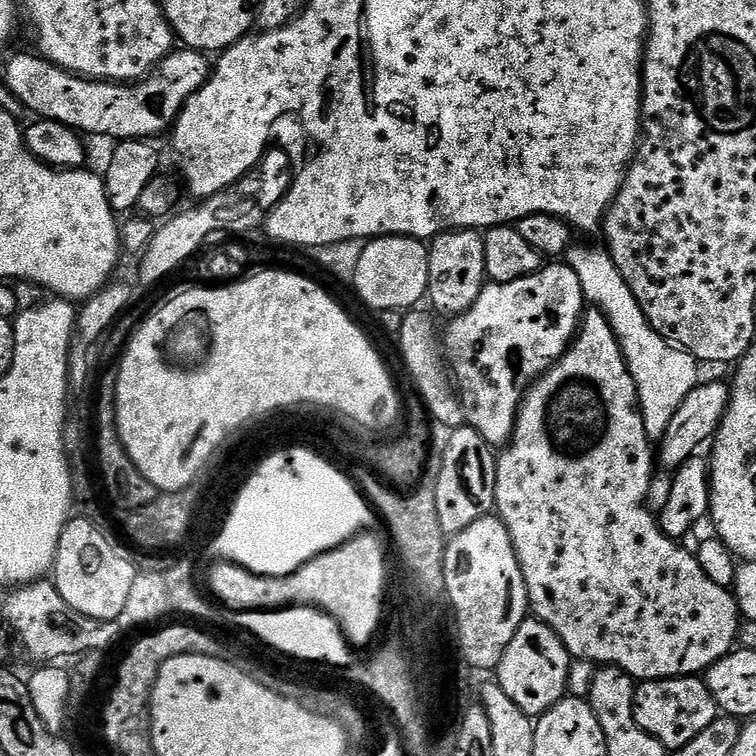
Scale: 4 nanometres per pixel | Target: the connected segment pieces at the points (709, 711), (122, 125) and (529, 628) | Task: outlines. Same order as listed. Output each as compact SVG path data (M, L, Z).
M675 676L669 680L646 680L636 685L634 694L634 722L646 730L666 750L694 742L710 722L718 718L718 709L707 683L700 676Z
M173 50L169 52L166 59L160 61L151 72L142 80L137 80L135 82L129 82L127 84L117 84L115 82L109 82L106 80L86 80L83 76L75 76L72 72L64 72L61 68L57 67L56 64L51 64L49 60L44 59L43 56L39 54L31 54L32 56L27 56L26 53L20 52L17 56L12 56L4 64L4 80L2 80L3 87L7 88L9 94L16 99L17 105L22 109L29 108L33 113L33 117L39 118L41 120L57 120L62 122L66 127L75 130L77 133L85 134L84 132L89 132L92 136L109 136L112 142L119 142L122 140L148 140L149 138L156 138L152 136L160 136L169 131L172 125L176 122L176 115L184 108L184 103L191 98L191 96L200 89L203 84L208 81L210 75L210 60L205 53L197 52L195 50Z
M525 618L518 626L514 638L505 646L500 667L495 669L495 679L506 690L506 695L527 716L539 718L549 712L559 700L563 700L568 688L568 663L566 646L542 621Z

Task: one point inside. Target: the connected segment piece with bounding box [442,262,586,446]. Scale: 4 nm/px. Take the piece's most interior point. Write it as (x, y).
(514, 332)

